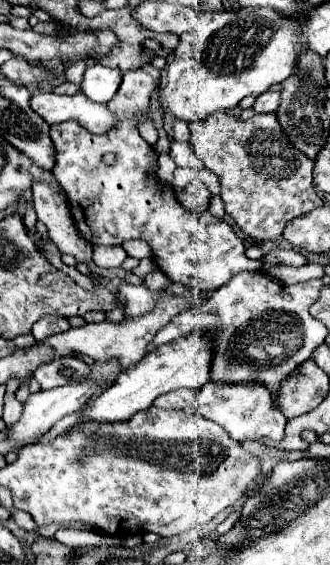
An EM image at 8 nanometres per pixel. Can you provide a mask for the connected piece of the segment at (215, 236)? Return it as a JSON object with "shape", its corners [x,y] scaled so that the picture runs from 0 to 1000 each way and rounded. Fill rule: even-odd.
{"shape":[[[436,122],[382,126],[370,150],[358,158],[358,168],[345,168],[345,175],[333,175],[333,182],[327,182],[327,189],[339,196],[358,196],[364,218],[345,232],[327,232],[321,239],[267,235],[255,225],[242,225],[236,218],[212,218],[212,214],[158,221],[152,239],[158,239],[158,253],[170,260],[170,292],[164,292],[158,306],[176,317],[176,324],[188,324],[200,349],[206,349],[206,363],[218,370],[224,395],[230,395],[242,416],[267,430],[279,430],[279,434],[370,434],[370,427],[382,427],[382,423],[436,423],[467,444],[473,469],[521,497],[576,504],[594,515],[648,515],[648,512],[673,508],[691,494],[703,494],[715,483],[752,480],[752,476],[776,480],[794,473],[794,465],[758,462],[739,451],[745,437],[739,437],[733,423],[709,412],[709,405],[679,388],[661,388],[648,381],[582,377],[576,370],[552,366],[533,356],[527,338],[503,324],[491,324],[479,313],[448,313],[448,303],[473,299],[473,278],[467,278],[467,264],[430,246],[412,228],[406,204],[448,193],[455,168],[473,154],[479,154],[479,143]],[[327,267],[352,271],[345,296],[321,296],[303,285],[309,274]]]}

